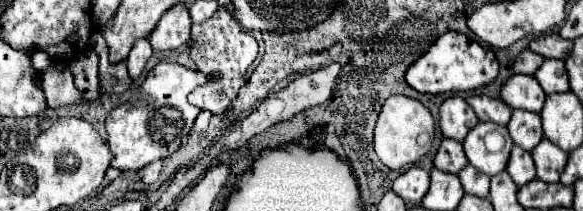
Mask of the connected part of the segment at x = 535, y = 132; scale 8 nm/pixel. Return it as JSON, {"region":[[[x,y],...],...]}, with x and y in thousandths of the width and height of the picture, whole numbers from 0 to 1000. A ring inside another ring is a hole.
{"region":[[[880,521],[870,607],[873,607],[873,635],[877,635],[880,673],[887,692],[894,692],[897,711],[907,711],[907,720],[931,654],[925,540],[914,540],[914,531],[904,531],[904,521]]]}

